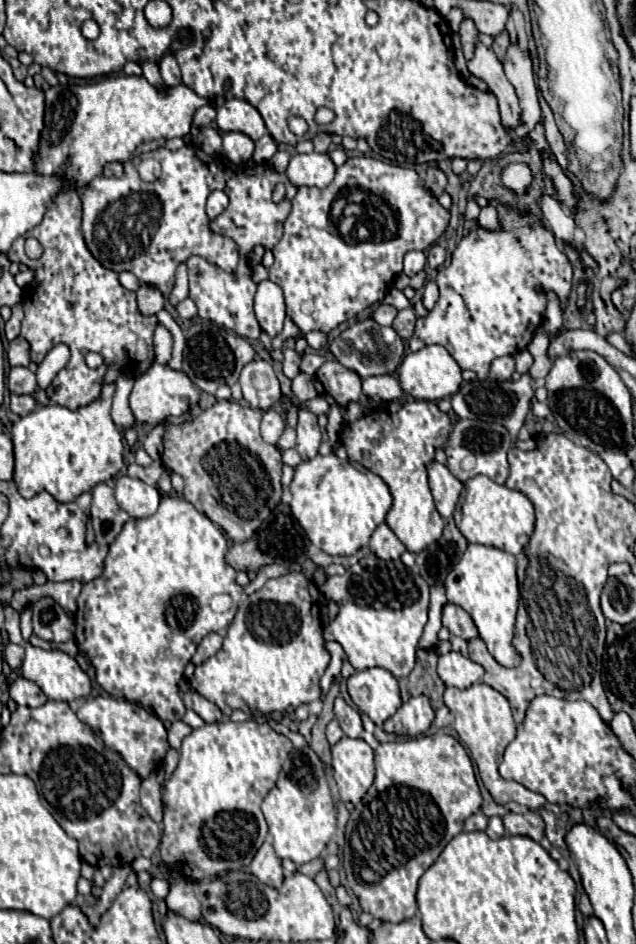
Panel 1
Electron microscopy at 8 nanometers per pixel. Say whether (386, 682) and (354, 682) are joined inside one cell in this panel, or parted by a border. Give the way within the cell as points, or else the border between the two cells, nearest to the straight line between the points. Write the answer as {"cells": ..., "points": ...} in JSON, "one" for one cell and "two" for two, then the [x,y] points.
{"cells":"one","points":[[387,680],[376,684],[368,678]]}

